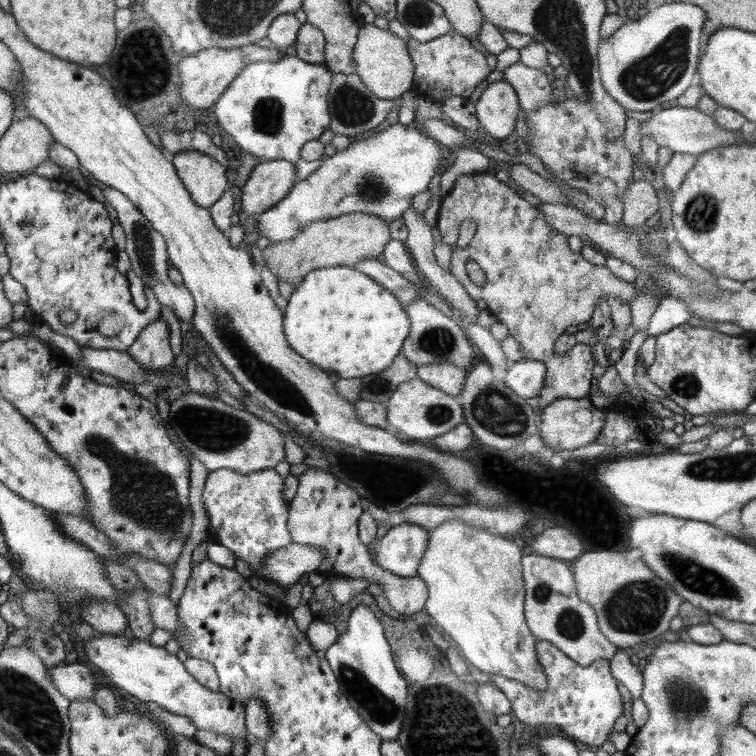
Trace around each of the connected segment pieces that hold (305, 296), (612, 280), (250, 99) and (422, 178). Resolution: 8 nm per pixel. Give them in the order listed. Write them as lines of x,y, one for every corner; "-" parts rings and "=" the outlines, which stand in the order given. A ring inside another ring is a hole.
333,266
310,271
294,289
284,316
284,333
290,347
299,356
316,364
326,373
336,372
339,378
360,379
386,370
401,354
402,344
410,335
411,323
405,307
366,274
354,267
=
484,171
482,173
468,173
460,175
454,183
454,186
451,188
451,191
445,196
442,197
441,205
439,207
439,215
437,218
436,227
440,231
440,236
442,237
442,242
448,243
451,250
451,261
450,261
450,271
451,273
460,281
464,286
464,289
467,290
468,294
474,301
483,300
486,303
486,310
488,310
492,315
496,316
498,321
502,324
505,324
510,331
512,338
520,344
520,349
523,353
524,360
536,360
538,363
541,363
546,368
546,378
544,379
544,385
542,388
552,388
554,396
558,396
558,399
579,399
582,397
588,396
589,386
592,382
592,368
594,367
594,358
592,357
593,349
589,345
584,343
576,343
575,346
570,348
570,351
567,353
556,353
555,352
555,342
556,339
562,335
569,326
578,325
580,323
590,323
597,301
604,296
609,297
620,297
622,301
628,301
629,305
635,300
637,296
637,290
634,284
630,284
623,279
616,277
612,271
609,271
606,266
598,266
598,264
592,264
582,257
580,251
574,252
568,247
568,242
566,235
558,233
546,219
544,219
544,213
538,209
538,207
530,204
528,200
525,200
521,192
517,192
515,189
512,189
504,181
500,181
496,175
492,175
-
470,219
472,222
476,223
476,232
471,239
470,243
462,248
456,244
459,235
460,235
460,226
463,220
-
467,262
476,262
480,265
480,268
486,274
486,284
484,286
476,286
470,281
468,273
466,273
466,263
=
285,55
280,60
276,62
259,62
259,63
250,63
242,69
242,72
238,73
236,78
232,79
230,85
222,92
222,95
218,98
218,101
213,106
214,114
216,116
216,123
220,128
223,128
234,138
238,146
242,148
246,153
251,154
252,156
258,157
262,160
274,161
274,160
288,160
290,164
295,163
300,160
300,150
306,142
316,141
320,135
330,128
330,114
329,114
329,90
330,83
332,83
332,72
322,64
312,64
306,62
301,58
295,56
=
398,122
378,132
375,136
369,134
363,137
358,136
358,140
352,141
346,149
336,151
329,157
324,156
321,159
322,165
316,171
304,180
294,182
283,199
258,214
258,233
260,236
266,236
270,241
286,241
298,236
300,227
304,227
310,221
328,220
338,215
357,212
374,214
386,220
388,225
398,220
410,208
414,196
429,190
430,180
434,174
438,174
438,170
442,170
445,166
446,154
435,134
421,129
415,124
403,125

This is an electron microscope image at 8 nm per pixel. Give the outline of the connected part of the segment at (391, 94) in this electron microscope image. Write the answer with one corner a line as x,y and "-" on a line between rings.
364,23
358,29
353,58
356,74
377,98
386,100
401,98
412,87
414,64
408,54
408,47
402,38
398,38
388,29
380,29
374,23

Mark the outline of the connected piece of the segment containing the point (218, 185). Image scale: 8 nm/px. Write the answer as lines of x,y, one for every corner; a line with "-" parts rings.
185,150
169,157
190,198
200,208
209,209
229,187
227,168
210,156
195,150

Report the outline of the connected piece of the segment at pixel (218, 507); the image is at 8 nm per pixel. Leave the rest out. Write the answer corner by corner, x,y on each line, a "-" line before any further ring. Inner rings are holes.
227,468
209,471
204,483
202,504
210,520
210,539
226,546
236,558
249,564
253,572
262,570
264,558
270,552
293,543
287,525
289,501
284,498
284,479
273,468
249,473
239,473

